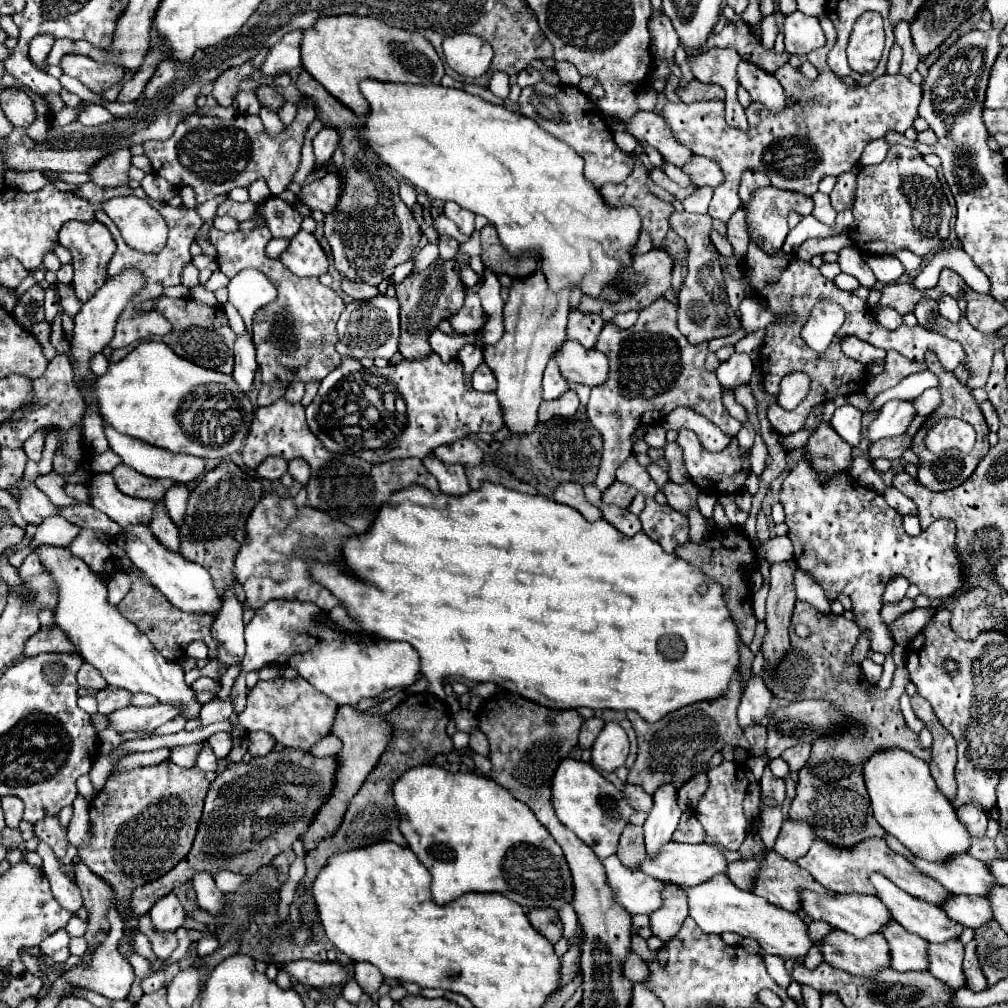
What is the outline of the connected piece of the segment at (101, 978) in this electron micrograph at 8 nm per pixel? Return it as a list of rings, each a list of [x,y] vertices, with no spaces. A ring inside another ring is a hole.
[[[114,908],[108,912],[108,918],[110,918],[110,924],[112,924],[112,930],[110,930],[106,942],[96,950],[92,962],[88,966],[80,966],[78,964],[78,966],[70,968],[68,972],[64,972],[62,976],[68,982],[72,982],[76,986],[82,986],[82,988],[88,988],[88,990],[94,990],[94,992],[98,992],[98,994],[102,994],[102,996],[106,996],[110,1000],[124,1000],[128,996],[132,980],[134,980],[134,968],[124,960],[124,956],[116,948],[116,942],[123,936],[124,924],[118,918],[118,914],[116,914]]]

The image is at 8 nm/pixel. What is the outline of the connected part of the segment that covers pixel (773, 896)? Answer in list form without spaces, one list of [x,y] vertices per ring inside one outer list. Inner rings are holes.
[[[770,850],[762,862],[760,876],[754,884],[754,894],[766,898],[778,908],[798,912],[802,910],[802,890],[812,890],[818,896],[834,894],[820,886],[806,870],[800,870],[800,866],[780,858],[774,850]]]

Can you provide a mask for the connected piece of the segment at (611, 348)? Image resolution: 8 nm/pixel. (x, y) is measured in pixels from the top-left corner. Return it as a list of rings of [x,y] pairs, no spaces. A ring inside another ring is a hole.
[[[658,302],[658,338],[650,336],[648,330],[618,330],[614,324],[608,322],[594,344],[594,348],[604,352],[610,360],[608,382],[598,388],[592,388],[588,402],[588,418],[604,438],[602,462],[594,482],[600,492],[604,492],[616,480],[618,466],[632,454],[630,434],[642,424],[660,422],[678,406],[696,410],[698,414],[706,416],[710,422],[720,426],[726,434],[736,436],[742,428],[742,424],[736,418],[732,418],[722,404],[722,386],[716,374],[708,370],[704,374],[708,344],[690,344],[684,338],[684,334],[680,334],[676,326],[676,316],[676,306]],[[656,350],[658,356],[646,356],[650,352],[654,354]]]

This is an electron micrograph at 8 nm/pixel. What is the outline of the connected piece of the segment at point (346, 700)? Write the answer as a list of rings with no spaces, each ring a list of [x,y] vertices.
[[[270,600],[256,610],[252,622],[246,626],[246,656],[242,660],[244,672],[260,670],[268,664],[282,664],[296,668],[316,690],[330,696],[338,706],[356,704],[362,698],[374,698],[384,690],[408,688],[420,676],[420,658],[408,642],[390,642],[368,636],[368,650],[356,634],[344,634],[316,622],[322,610],[308,602]]]

